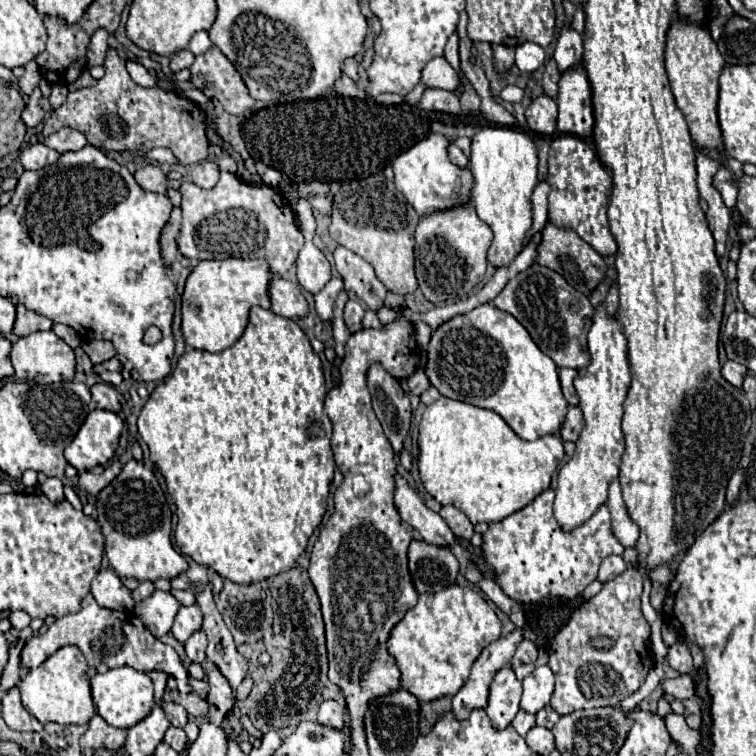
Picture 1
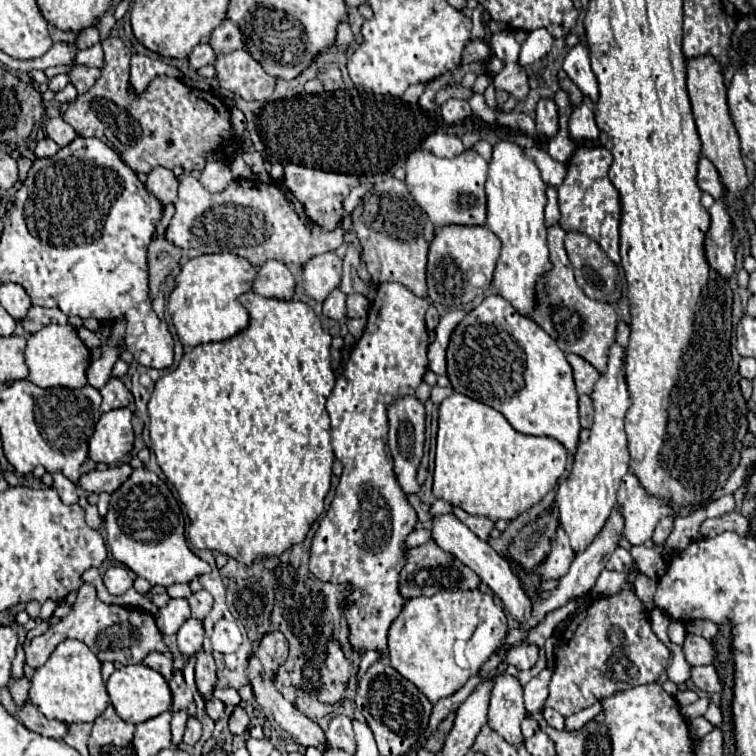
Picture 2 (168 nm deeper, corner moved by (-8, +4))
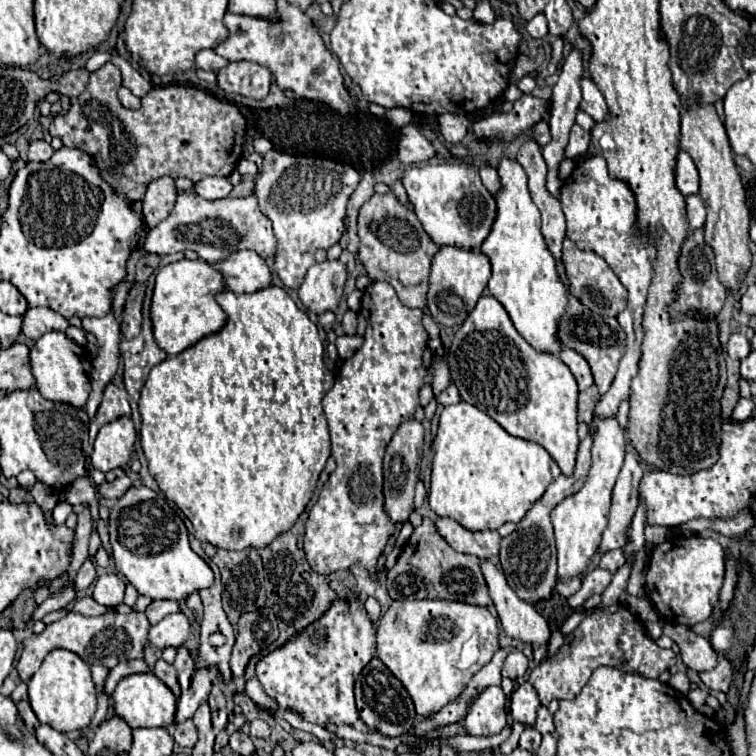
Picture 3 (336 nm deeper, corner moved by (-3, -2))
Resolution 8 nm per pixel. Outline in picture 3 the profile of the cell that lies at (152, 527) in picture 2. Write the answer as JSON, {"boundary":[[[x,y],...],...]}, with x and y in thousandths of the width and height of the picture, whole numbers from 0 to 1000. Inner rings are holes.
{"boundary":[[[175,643],[146,675],[146,720],[151,728],[151,743],[169,770],[190,788],[201,794],[243,794],[254,783],[278,778],[283,772],[280,751],[251,725],[249,701],[238,683],[220,667],[217,656],[193,643]]]}

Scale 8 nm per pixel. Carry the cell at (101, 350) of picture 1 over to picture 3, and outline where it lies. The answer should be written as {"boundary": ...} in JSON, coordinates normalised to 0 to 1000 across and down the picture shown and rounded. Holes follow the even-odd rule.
{"boundary":[[[214,233],[196,246],[193,259],[188,265],[188,280],[196,304],[204,302],[212,291],[217,291],[228,280],[230,267],[233,267],[233,246],[225,233]]]}

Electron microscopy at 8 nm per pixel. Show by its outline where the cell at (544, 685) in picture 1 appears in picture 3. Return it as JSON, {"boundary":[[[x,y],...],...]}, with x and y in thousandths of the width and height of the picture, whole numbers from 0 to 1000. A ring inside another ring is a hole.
{"boundary":[[[693,902],[693,905],[688,905],[688,907],[680,913],[680,918],[677,918],[675,944],[677,944],[680,955],[706,960],[712,934],[714,934],[714,926],[712,926],[712,918],[709,918],[706,907],[704,907],[701,902]]]}

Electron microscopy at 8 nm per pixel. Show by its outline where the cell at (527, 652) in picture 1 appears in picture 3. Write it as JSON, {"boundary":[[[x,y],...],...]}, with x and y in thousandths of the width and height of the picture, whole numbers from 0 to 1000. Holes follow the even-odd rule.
{"boundary":[[[683,860],[683,862],[675,862],[672,870],[667,873],[667,881],[664,881],[664,894],[675,897],[675,899],[688,899],[698,886],[698,870]]]}

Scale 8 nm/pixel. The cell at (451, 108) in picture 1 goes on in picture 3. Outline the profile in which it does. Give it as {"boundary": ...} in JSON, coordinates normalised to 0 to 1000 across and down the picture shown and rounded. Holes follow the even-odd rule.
{"boundary":[[[585,151],[579,153],[582,177],[590,190],[606,190],[619,175],[619,156],[614,151]]]}

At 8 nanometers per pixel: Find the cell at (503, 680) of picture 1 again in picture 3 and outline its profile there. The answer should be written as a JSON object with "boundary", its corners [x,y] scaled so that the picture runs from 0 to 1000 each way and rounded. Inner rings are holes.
{"boundary":[[[646,907],[614,947],[614,966],[622,974],[653,974],[669,960],[667,915],[661,907]]]}

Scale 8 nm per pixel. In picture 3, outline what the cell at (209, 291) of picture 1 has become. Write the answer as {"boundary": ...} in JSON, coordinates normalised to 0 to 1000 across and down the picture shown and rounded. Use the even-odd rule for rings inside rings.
{"boundary":[[[243,341],[238,347],[217,352],[206,365],[198,405],[201,442],[209,460],[214,460],[228,474],[241,463],[246,463],[249,458],[257,458],[265,447],[288,439],[299,426],[299,415],[288,405],[283,392],[294,384],[299,381],[291,360],[286,360],[270,344]]]}

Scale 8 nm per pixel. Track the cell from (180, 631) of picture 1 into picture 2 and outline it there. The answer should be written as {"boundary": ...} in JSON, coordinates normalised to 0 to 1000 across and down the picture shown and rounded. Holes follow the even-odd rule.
{"boundary":[[[250,817],[234,836],[234,852],[239,865],[255,868],[269,852],[269,823],[263,817]]]}

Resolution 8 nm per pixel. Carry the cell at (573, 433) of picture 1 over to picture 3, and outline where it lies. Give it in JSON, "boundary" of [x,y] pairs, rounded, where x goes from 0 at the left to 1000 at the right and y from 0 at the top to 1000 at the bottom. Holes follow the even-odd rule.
{"boundary":[[[786,508],[778,516],[767,519],[767,526],[765,526],[765,558],[778,558],[778,561],[783,558],[783,545],[786,545],[786,537],[788,537],[791,529],[794,529],[794,521],[791,521]]]}

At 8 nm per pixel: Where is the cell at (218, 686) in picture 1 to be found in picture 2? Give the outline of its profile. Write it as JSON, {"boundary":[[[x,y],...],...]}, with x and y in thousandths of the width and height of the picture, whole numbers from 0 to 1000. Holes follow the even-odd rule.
{"boundary":[[[300,934],[303,939],[303,966],[308,971],[321,971],[327,968],[329,960],[329,947],[319,934]]]}

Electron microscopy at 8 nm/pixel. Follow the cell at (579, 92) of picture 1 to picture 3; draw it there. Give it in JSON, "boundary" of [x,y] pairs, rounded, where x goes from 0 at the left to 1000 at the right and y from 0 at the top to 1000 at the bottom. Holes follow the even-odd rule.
{"boundary":[[[759,164],[754,172],[754,188],[751,188],[751,198],[746,198],[746,206],[749,209],[772,206],[778,201],[778,193],[780,193],[780,177],[772,175],[765,164]]]}

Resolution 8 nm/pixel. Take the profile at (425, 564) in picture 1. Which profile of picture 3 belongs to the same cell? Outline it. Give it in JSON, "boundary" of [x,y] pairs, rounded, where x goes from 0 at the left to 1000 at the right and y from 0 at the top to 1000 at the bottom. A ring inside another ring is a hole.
{"boundary":[[[561,685],[556,696],[548,698],[532,733],[526,735],[521,751],[511,759],[511,775],[519,794],[603,794],[630,802],[651,802],[646,775],[635,759],[635,738],[624,733],[608,733],[593,722],[593,717],[579,706],[577,693]]]}

